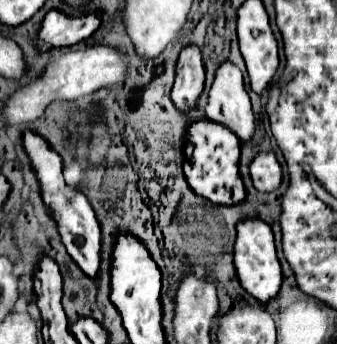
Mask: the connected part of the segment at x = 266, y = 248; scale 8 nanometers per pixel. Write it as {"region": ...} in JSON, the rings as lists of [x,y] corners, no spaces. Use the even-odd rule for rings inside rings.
{"region":[[[262,220],[240,222],[238,238],[236,238],[236,246],[234,246],[234,266],[236,266],[236,274],[238,274],[242,288],[250,296],[254,296],[258,302],[268,304],[270,300],[274,300],[278,296],[284,276],[282,276],[282,266],[276,256],[274,234],[266,222],[262,222]]]}

